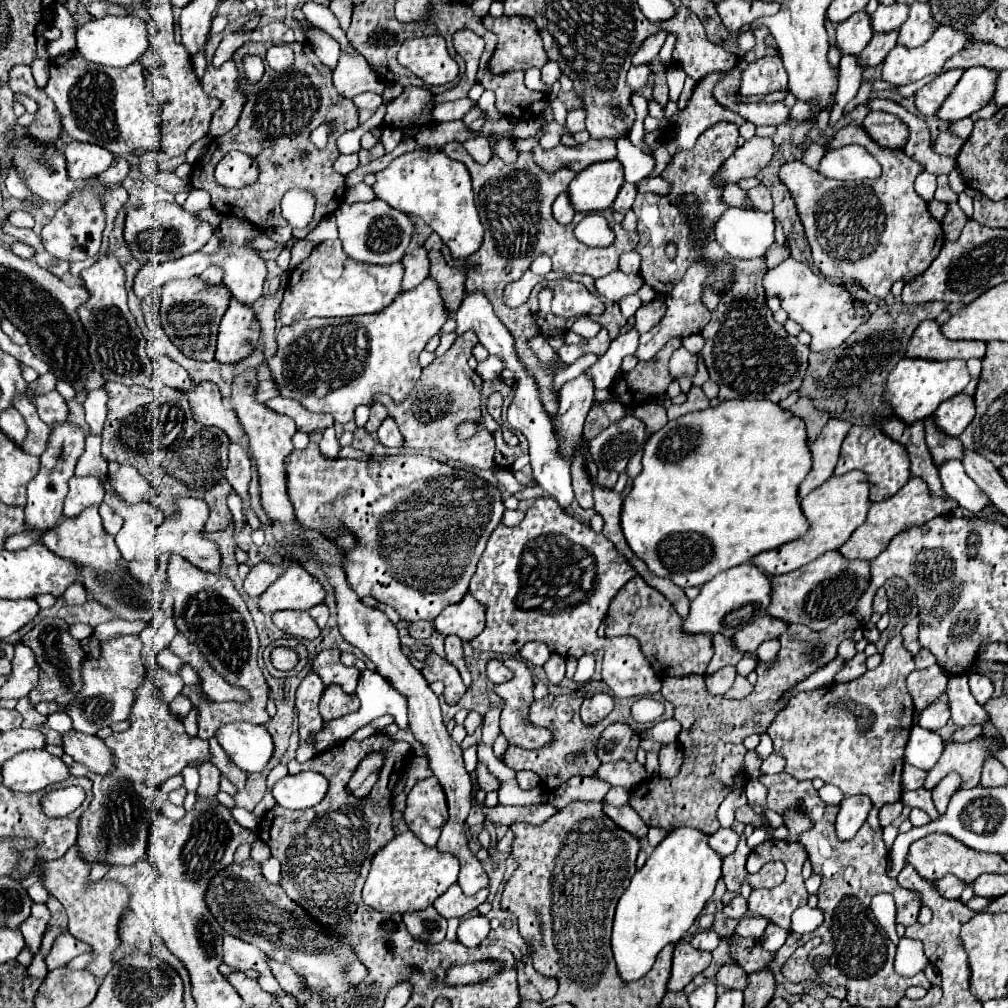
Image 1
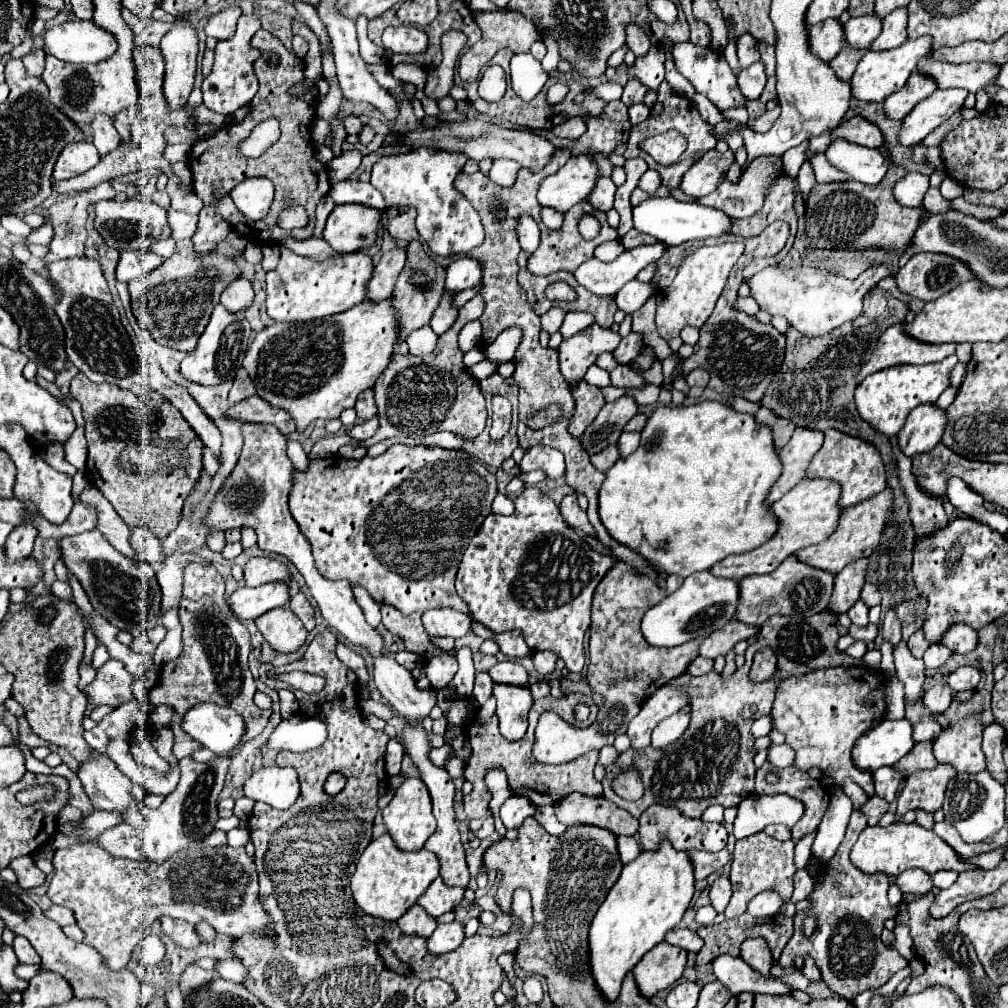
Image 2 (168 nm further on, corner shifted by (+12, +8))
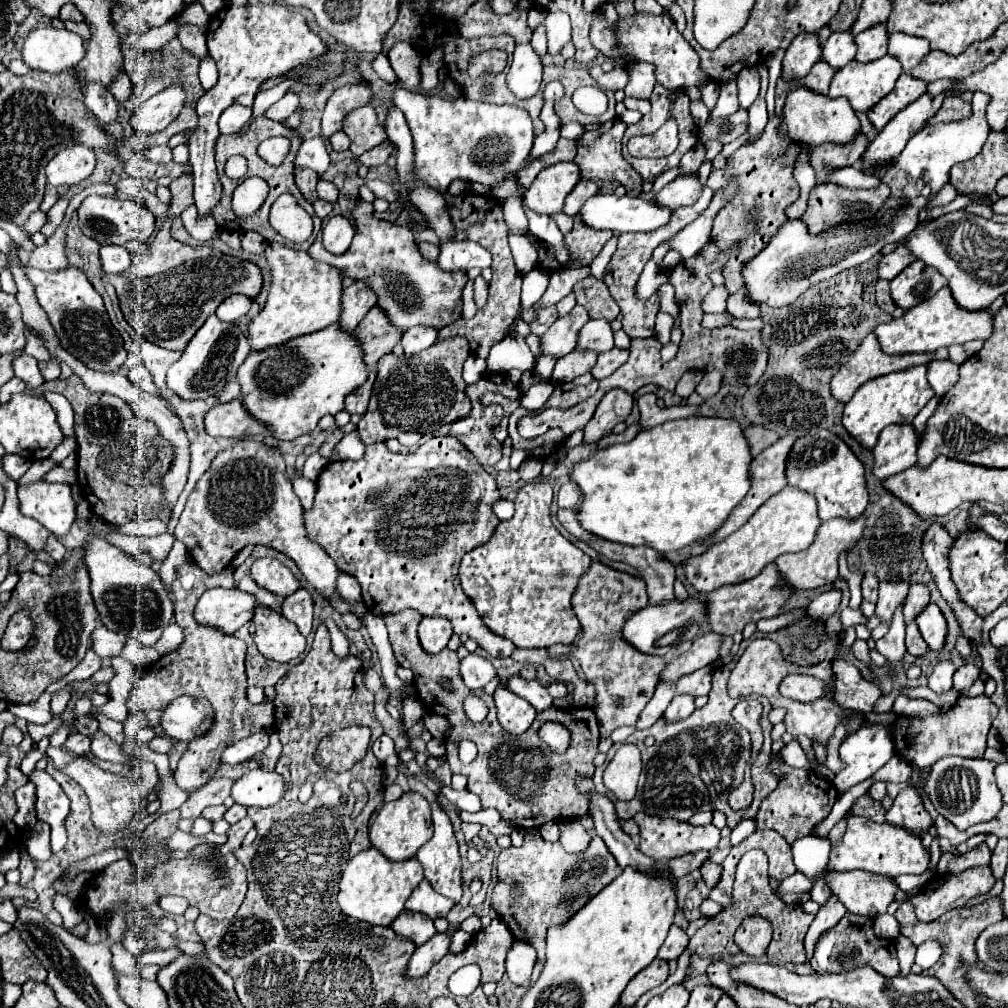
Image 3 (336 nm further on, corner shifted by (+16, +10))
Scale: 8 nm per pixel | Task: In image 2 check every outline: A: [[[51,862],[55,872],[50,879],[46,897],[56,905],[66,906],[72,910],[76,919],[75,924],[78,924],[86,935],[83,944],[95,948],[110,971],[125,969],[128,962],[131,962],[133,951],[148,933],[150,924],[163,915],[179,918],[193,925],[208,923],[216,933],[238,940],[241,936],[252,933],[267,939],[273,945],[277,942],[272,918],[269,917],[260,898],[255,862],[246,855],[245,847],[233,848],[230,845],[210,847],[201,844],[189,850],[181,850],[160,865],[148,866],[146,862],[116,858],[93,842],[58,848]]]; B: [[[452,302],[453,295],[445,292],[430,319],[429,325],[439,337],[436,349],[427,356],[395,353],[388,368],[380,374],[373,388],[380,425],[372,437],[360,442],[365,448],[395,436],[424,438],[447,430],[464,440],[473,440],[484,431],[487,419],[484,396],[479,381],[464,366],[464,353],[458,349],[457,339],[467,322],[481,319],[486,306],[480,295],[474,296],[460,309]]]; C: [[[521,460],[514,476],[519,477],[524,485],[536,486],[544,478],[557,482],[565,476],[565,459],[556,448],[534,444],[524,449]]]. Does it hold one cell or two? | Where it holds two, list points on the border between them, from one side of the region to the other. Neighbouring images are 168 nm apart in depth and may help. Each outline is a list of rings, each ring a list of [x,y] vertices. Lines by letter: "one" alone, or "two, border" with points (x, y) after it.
A: one
B: two, border (459, 309), (454, 321), (439, 337)
C: two, border (517, 471), (540, 470), (545, 477)

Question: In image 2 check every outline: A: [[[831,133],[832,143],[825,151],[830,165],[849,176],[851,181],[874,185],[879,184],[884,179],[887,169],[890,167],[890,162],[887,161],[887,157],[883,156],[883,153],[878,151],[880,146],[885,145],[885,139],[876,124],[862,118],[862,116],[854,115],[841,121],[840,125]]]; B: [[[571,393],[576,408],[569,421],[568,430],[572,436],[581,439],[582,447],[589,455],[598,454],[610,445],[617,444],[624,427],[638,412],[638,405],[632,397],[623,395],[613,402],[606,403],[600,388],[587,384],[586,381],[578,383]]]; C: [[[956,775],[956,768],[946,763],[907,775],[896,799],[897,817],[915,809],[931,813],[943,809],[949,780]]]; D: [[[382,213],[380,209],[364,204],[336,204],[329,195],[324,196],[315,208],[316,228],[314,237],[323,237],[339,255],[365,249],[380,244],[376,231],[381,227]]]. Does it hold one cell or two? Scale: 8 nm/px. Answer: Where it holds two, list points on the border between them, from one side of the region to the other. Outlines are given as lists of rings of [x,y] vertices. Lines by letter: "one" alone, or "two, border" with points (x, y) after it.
A: two, border (832, 141), (839, 136), (859, 145), (877, 149)
B: two, border (607, 403), (585, 428), (580, 436), (581, 438)
C: one
D: two, border (337, 204), (329, 212), (325, 220), (322, 230), (323, 236)

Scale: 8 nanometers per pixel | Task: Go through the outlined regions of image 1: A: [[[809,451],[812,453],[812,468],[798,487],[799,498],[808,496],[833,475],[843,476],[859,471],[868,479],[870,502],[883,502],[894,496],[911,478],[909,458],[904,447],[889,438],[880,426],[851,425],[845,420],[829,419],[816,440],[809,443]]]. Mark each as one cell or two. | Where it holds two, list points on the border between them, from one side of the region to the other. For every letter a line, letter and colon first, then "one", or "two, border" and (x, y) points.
A: two, border (851, 425), (841, 441), (839, 455), (833, 468), (834, 474)

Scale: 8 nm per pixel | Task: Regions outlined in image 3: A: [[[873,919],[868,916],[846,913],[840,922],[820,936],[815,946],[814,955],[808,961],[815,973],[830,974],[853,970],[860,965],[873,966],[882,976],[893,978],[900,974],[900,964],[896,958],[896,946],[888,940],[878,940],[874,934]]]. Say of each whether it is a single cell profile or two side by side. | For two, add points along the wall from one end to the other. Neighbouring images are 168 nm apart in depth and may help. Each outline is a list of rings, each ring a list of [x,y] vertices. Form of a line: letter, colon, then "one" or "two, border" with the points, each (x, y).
A: one

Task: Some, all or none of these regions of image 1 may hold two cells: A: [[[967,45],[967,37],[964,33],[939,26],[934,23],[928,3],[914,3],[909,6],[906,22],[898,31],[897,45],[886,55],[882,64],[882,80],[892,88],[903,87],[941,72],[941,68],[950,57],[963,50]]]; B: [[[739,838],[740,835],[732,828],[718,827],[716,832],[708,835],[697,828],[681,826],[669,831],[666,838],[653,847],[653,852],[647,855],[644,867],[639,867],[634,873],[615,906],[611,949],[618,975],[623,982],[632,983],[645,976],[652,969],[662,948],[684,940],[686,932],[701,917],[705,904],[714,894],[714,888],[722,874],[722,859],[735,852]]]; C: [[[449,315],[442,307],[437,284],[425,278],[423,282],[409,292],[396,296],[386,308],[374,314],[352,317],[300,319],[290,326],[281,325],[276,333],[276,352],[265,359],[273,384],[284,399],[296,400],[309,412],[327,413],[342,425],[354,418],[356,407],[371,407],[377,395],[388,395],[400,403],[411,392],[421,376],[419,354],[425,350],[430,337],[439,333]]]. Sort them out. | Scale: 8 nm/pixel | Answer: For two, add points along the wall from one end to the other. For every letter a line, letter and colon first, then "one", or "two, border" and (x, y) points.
A: two, border (936, 26), (929, 38), (920, 45), (911, 48), (897, 45)
B: two, border (709, 835), (707, 844), (722, 858)
C: one

